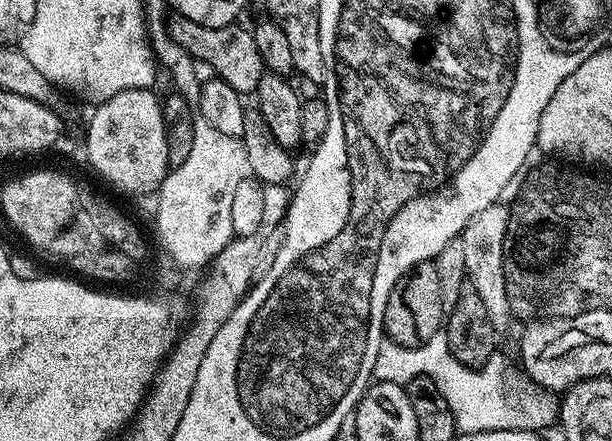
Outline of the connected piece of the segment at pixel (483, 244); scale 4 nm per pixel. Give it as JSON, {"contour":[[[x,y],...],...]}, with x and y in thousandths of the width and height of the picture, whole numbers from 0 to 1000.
{"contour":[[[810,458],[792,467],[760,512],[755,549],[760,558],[760,612],[763,635],[779,673],[797,703],[797,717],[810,746],[820,748],[828,726],[837,723],[832,703],[832,667],[825,667],[825,585],[822,583],[822,551],[832,512],[832,472],[827,460]]]}

